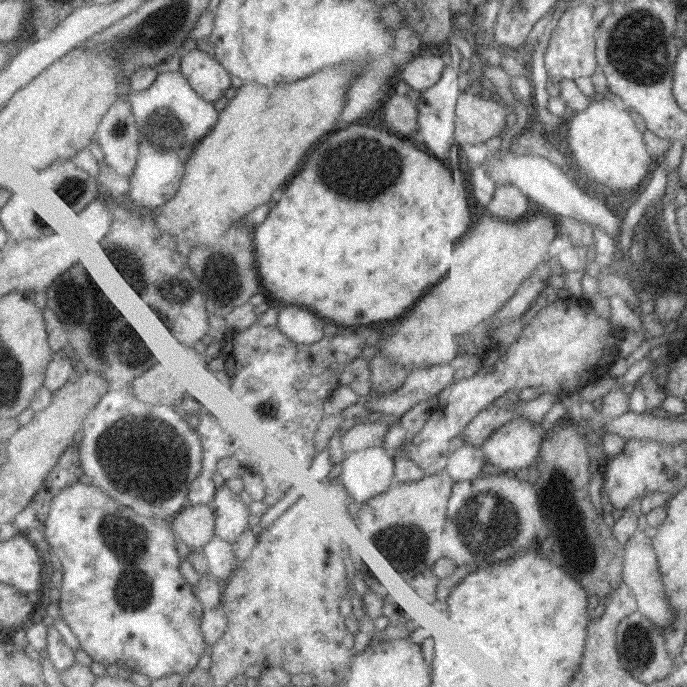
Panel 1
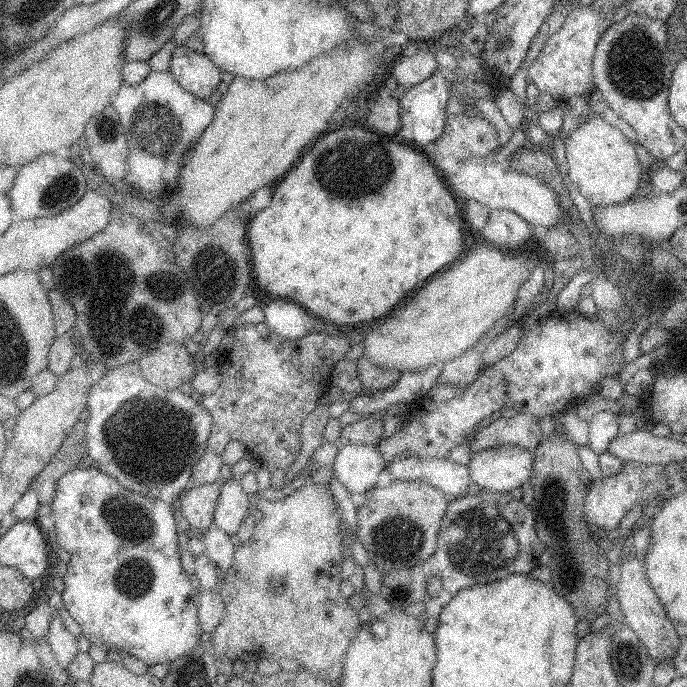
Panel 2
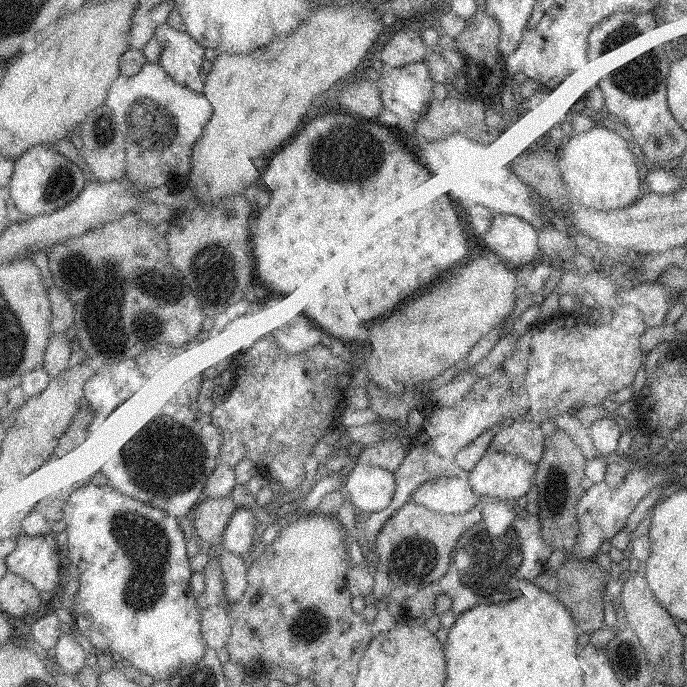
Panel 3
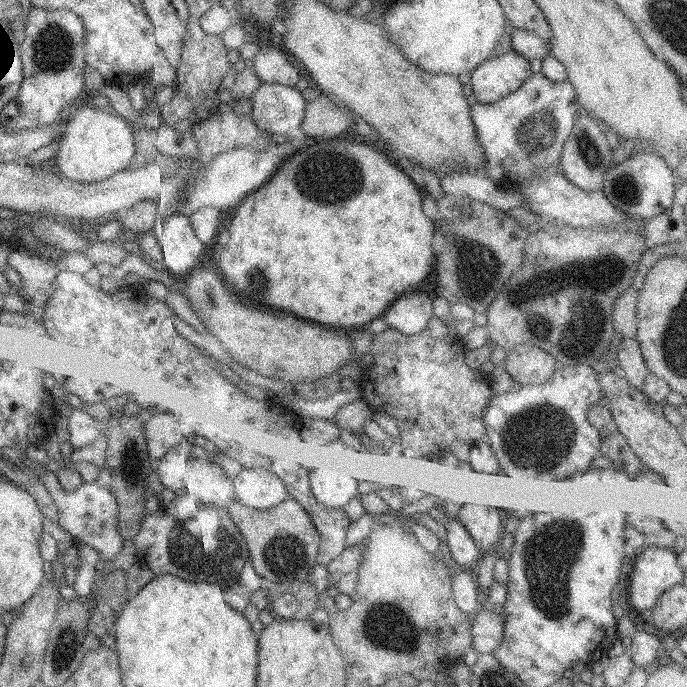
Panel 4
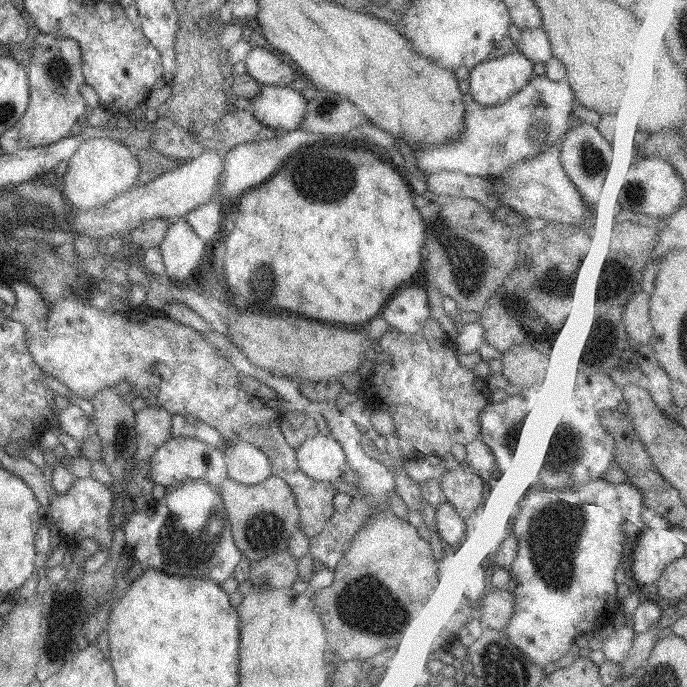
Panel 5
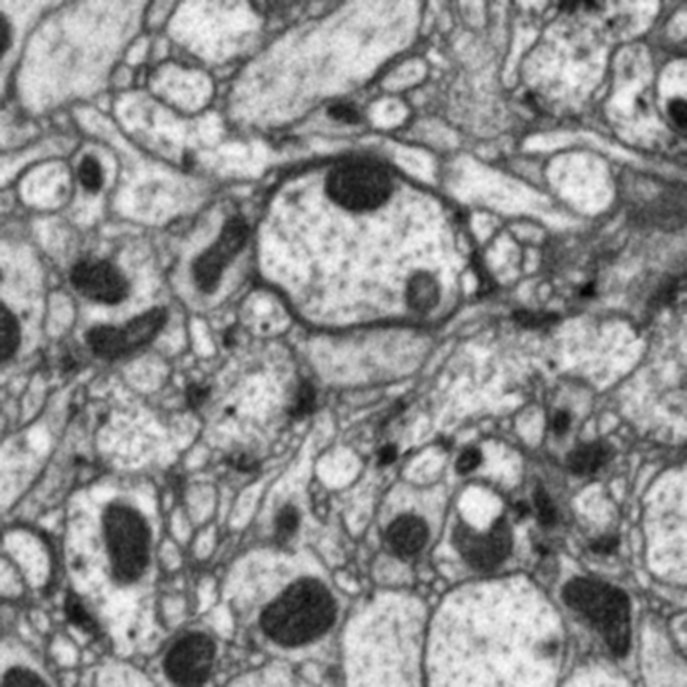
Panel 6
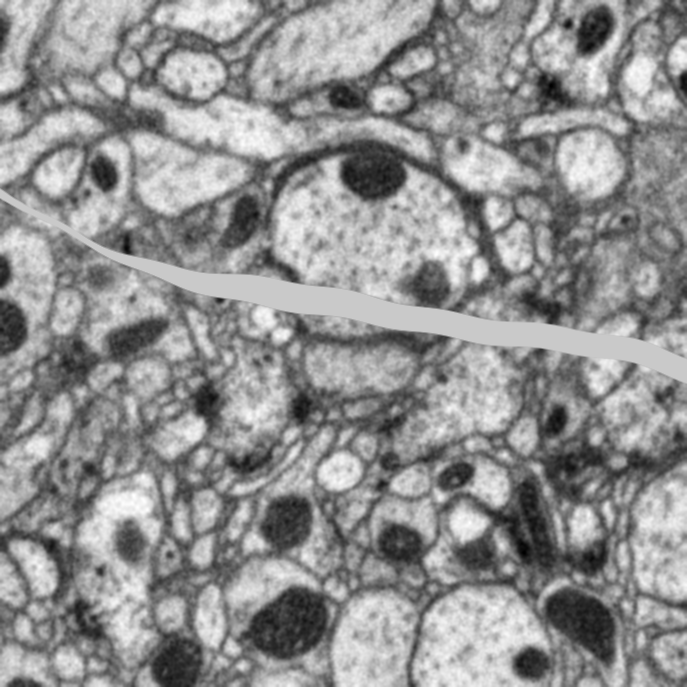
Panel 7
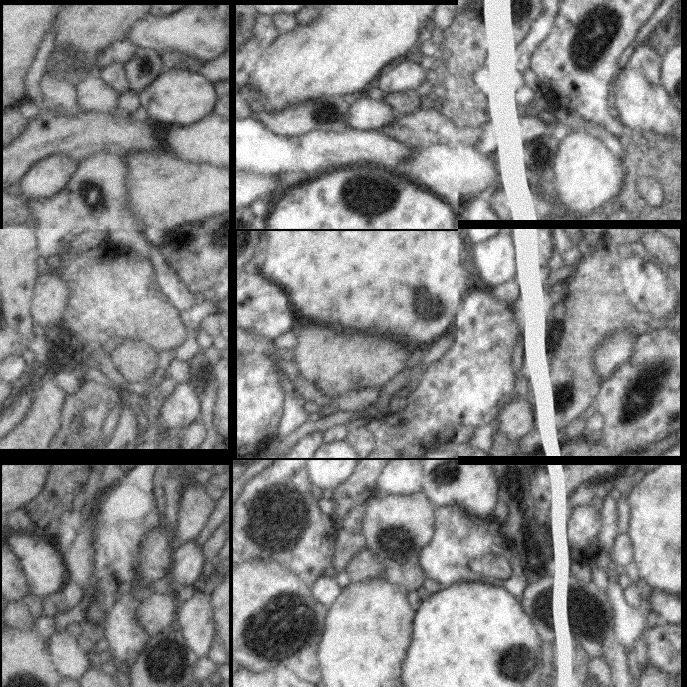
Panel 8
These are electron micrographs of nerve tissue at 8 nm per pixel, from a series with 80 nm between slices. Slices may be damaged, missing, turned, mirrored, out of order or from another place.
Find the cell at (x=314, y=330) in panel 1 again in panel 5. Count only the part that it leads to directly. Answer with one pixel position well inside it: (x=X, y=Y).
(x=410, y=310)

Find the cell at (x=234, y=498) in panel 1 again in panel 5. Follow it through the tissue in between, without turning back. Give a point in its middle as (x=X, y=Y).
(x=450, y=529)

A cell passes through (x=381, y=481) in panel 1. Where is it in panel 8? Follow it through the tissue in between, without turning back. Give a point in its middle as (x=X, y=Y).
(x=331, y=464)

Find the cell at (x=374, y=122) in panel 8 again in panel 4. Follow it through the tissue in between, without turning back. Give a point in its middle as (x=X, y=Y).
(x=279, y=110)

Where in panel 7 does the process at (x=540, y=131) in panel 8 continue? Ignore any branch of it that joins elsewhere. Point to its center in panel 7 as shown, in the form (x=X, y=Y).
(x=567, y=119)

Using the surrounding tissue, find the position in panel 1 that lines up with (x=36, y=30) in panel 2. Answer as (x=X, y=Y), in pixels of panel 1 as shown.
(x=48, y=31)

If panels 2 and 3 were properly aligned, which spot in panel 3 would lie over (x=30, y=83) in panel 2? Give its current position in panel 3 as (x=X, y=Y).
(x=25, y=76)

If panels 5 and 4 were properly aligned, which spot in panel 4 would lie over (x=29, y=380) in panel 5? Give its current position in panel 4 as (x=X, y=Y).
(x=38, y=389)

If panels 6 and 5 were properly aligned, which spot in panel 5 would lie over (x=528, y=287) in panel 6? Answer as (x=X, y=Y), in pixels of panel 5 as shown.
(x=156, y=284)

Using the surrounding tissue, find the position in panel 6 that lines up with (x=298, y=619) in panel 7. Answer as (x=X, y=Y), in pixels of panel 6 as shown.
(x=306, y=613)

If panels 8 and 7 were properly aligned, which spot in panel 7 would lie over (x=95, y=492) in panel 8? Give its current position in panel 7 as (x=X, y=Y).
(x=95, y=495)

